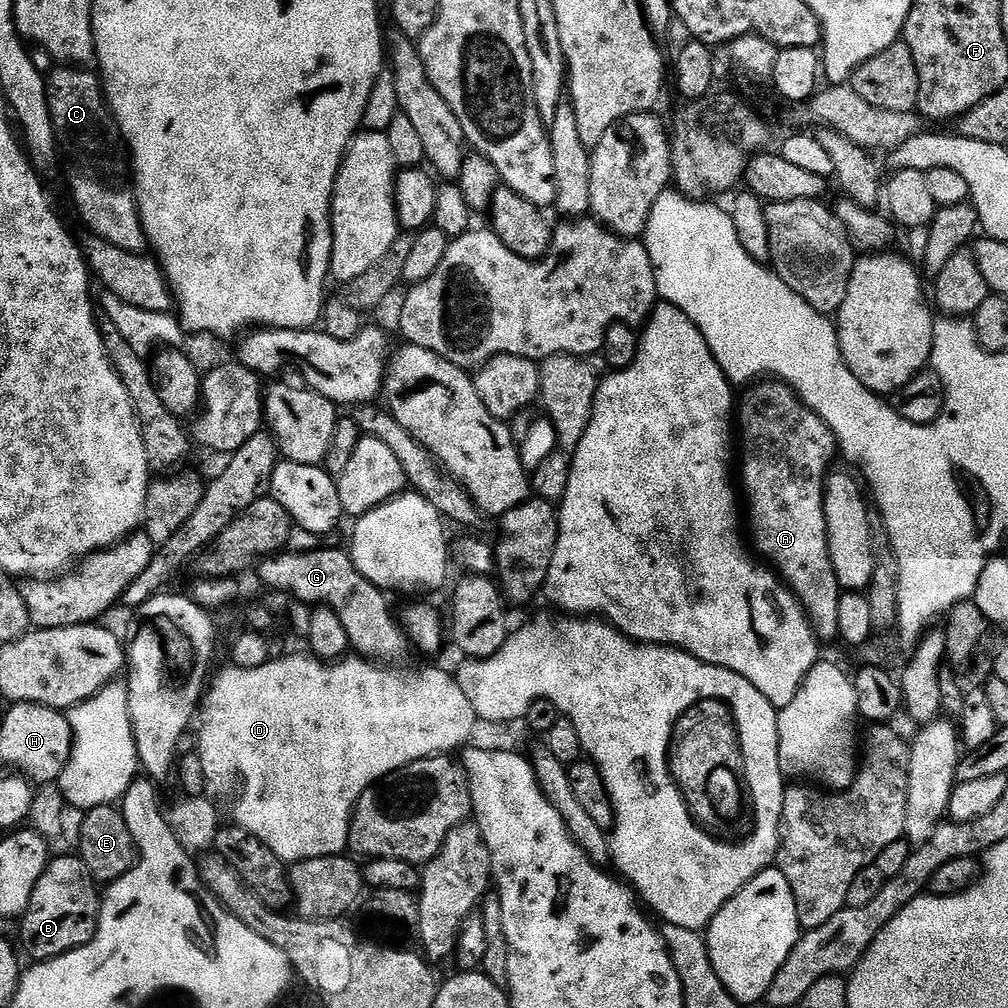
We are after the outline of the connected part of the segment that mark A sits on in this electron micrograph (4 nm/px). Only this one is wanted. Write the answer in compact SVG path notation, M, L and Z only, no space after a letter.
M775 378L753 383L745 392L748 393L738 400L738 444L744 447L744 488L749 496L748 516L752 519L755 551L765 556L763 559L775 569L779 579L800 601L817 641L835 641L840 635L838 602L842 589L830 562L824 513L824 481L833 467L832 459L838 456L836 436L830 426L826 426L818 414L806 407L788 385Z

